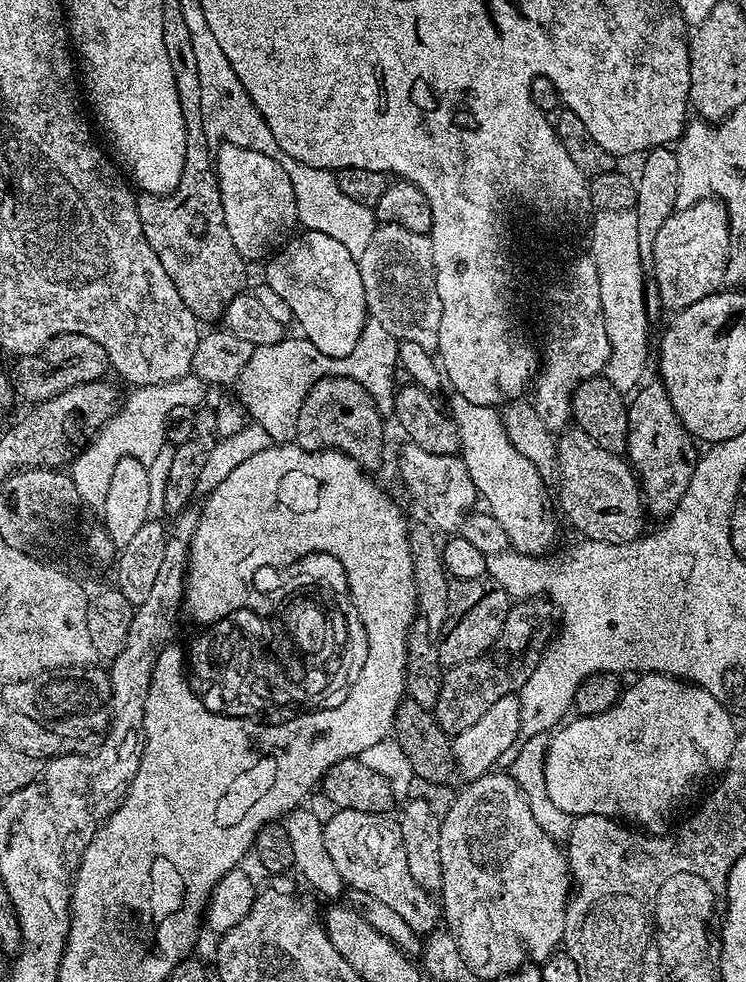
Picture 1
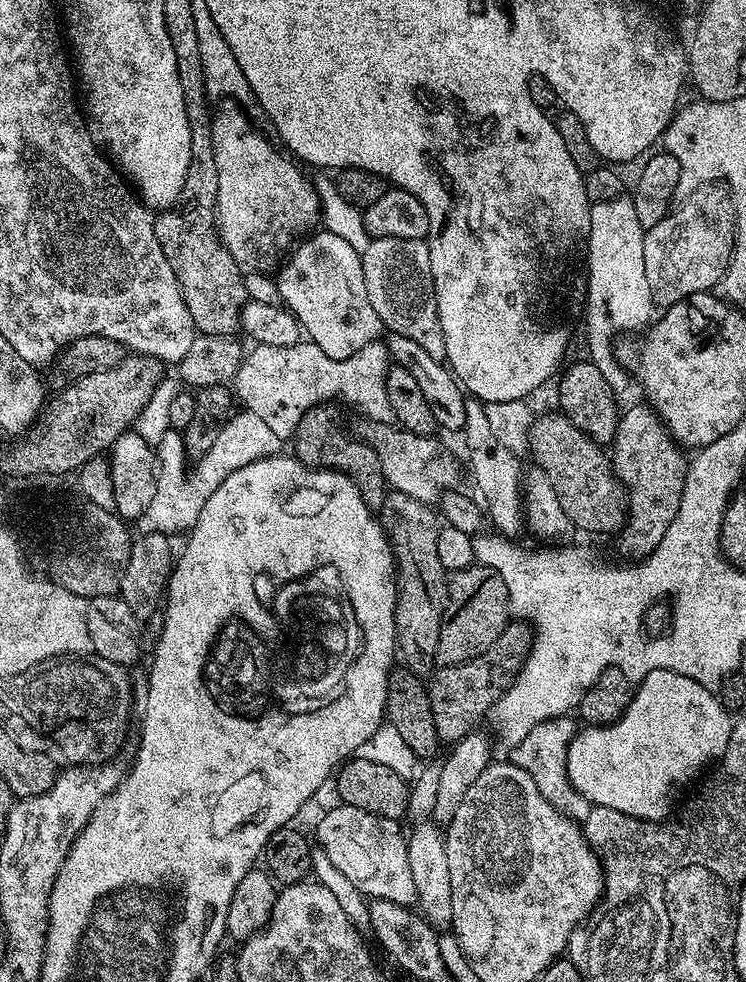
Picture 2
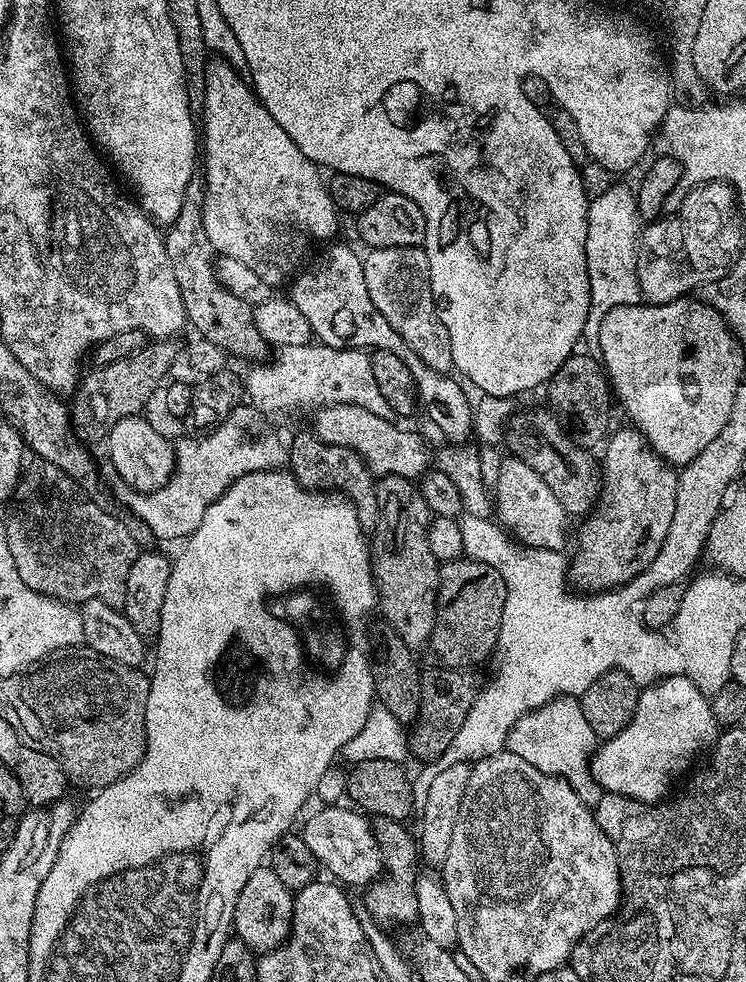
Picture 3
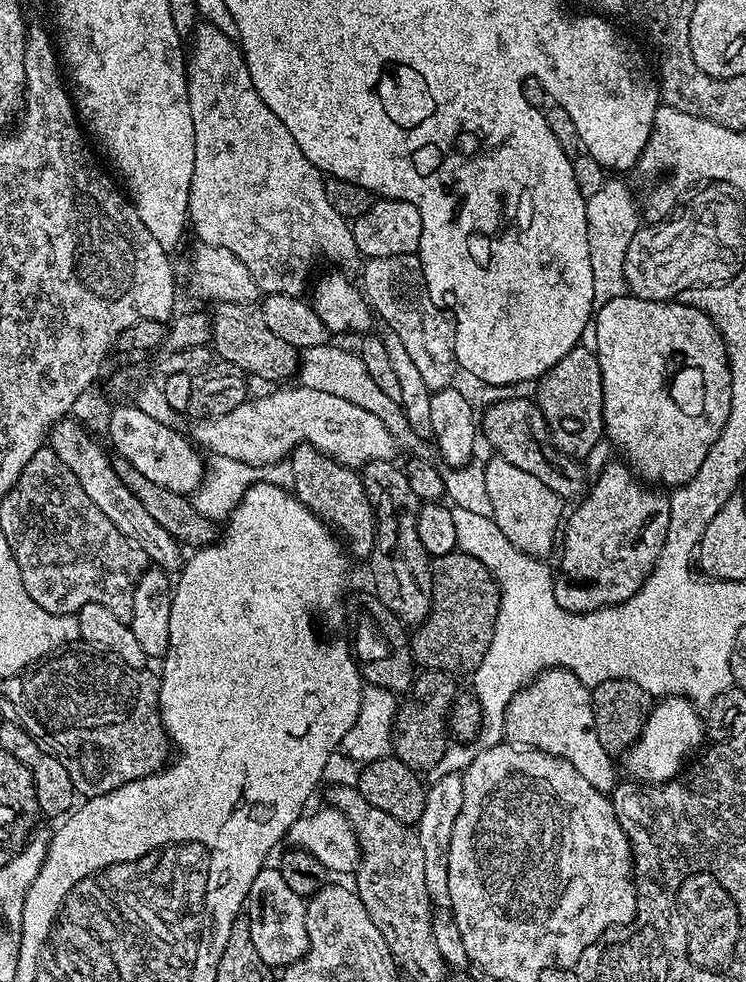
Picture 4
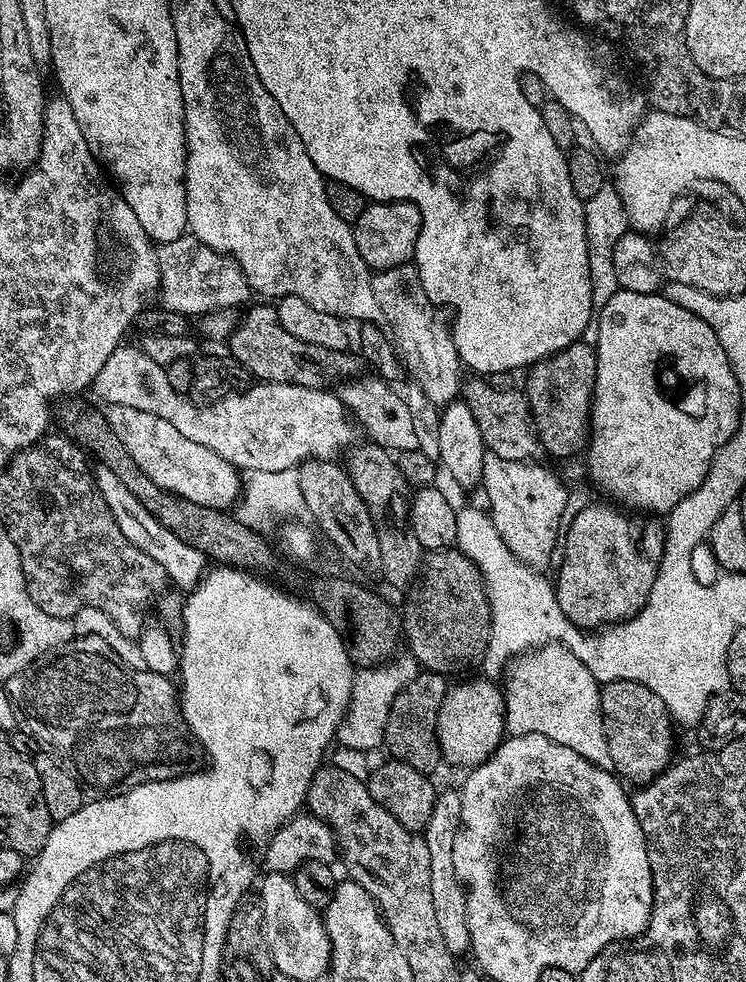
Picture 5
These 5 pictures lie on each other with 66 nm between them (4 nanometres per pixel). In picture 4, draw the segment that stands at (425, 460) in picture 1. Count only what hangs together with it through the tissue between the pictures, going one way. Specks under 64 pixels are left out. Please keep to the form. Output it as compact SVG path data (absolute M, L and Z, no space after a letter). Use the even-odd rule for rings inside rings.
M280 386L277 392L272 392L269 396L260 396L257 400L248 398L244 403L238 407L230 410L229 413L222 414L221 416L214 417L212 419L197 419L192 425L192 432L190 436L193 441L201 449L209 448L208 452L212 454L224 455L226 458L237 459L238 462L248 463L252 465L265 465L274 464L283 461L290 453L295 450L299 444L309 444L314 446L318 450L322 450L330 458L334 458L339 464L346 464L349 468L355 468L357 470L363 469L364 465L369 464L372 460L391 460L395 461L396 451L398 451L398 445L390 434L390 430L386 430L386 426L382 422L382 418L377 418L374 414L370 414L370 410L362 410L362 406L354 406L354 402L346 402L346 398L337 398L334 394L326 394L323 390L310 390L303 386L295 386L296 388L284 388L288 386Z

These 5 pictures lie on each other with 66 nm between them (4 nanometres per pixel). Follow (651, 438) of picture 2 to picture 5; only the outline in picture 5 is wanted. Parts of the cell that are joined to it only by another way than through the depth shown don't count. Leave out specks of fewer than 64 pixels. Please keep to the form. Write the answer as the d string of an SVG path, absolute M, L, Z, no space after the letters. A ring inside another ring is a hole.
M589 502L563 529L564 557L558 566L557 572L560 573L554 576L556 601L562 614L566 614L566 618L570 618L570 622L576 627L585 630L619 624L620 621L638 614L649 600L664 553L665 527L661 521L656 521L659 519L627 512L612 502L603 503Z

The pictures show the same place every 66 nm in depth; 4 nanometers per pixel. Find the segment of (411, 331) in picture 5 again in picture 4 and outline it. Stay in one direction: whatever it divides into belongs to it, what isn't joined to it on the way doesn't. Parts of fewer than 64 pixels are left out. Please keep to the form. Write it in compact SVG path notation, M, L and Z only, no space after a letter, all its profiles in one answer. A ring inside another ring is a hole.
M417 253L392 254L390 258L365 259L362 291L375 315L388 323L388 328L400 339L416 376L428 387L429 393L453 387L458 373L454 354L455 327L447 315L430 298L426 286L424 264Z

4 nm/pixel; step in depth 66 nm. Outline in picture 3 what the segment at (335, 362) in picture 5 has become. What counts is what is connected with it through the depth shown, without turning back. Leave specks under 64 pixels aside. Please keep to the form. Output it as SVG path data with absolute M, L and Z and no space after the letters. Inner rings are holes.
M192 179L186 186L184 205L178 210L178 218L167 225L163 233L164 249L170 258L170 270L178 282L184 309L188 315L187 323L196 327L195 335L202 340L214 342L229 357L237 356L248 362L264 362L269 359L270 345L258 332L252 313L253 305L242 302L226 286L220 284L214 267L214 253L210 238L206 238L206 226L202 222L201 204L204 203L204 186L199 179Z

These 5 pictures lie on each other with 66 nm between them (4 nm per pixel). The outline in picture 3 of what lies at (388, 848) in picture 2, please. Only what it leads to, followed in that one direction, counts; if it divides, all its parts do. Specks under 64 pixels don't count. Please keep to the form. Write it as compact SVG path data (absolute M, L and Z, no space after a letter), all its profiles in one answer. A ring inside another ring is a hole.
M324 806L304 824L302 835L306 846L314 853L325 873L331 874L341 885L361 884L367 886L380 879L384 867L384 854L376 841L373 821L355 807Z

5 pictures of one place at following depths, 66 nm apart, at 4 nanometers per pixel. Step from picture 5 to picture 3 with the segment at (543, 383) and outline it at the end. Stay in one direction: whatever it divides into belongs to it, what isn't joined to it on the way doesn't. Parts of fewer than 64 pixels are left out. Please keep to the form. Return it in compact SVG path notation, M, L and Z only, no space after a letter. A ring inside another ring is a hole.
M574 354L558 366L558 370L552 375L546 385L548 391L547 407L552 411L560 423L564 425L564 431L571 436L576 444L589 450L605 443L609 435L608 423L612 420L612 404L614 408L614 393L608 382L608 373L604 371L601 361L592 354Z

